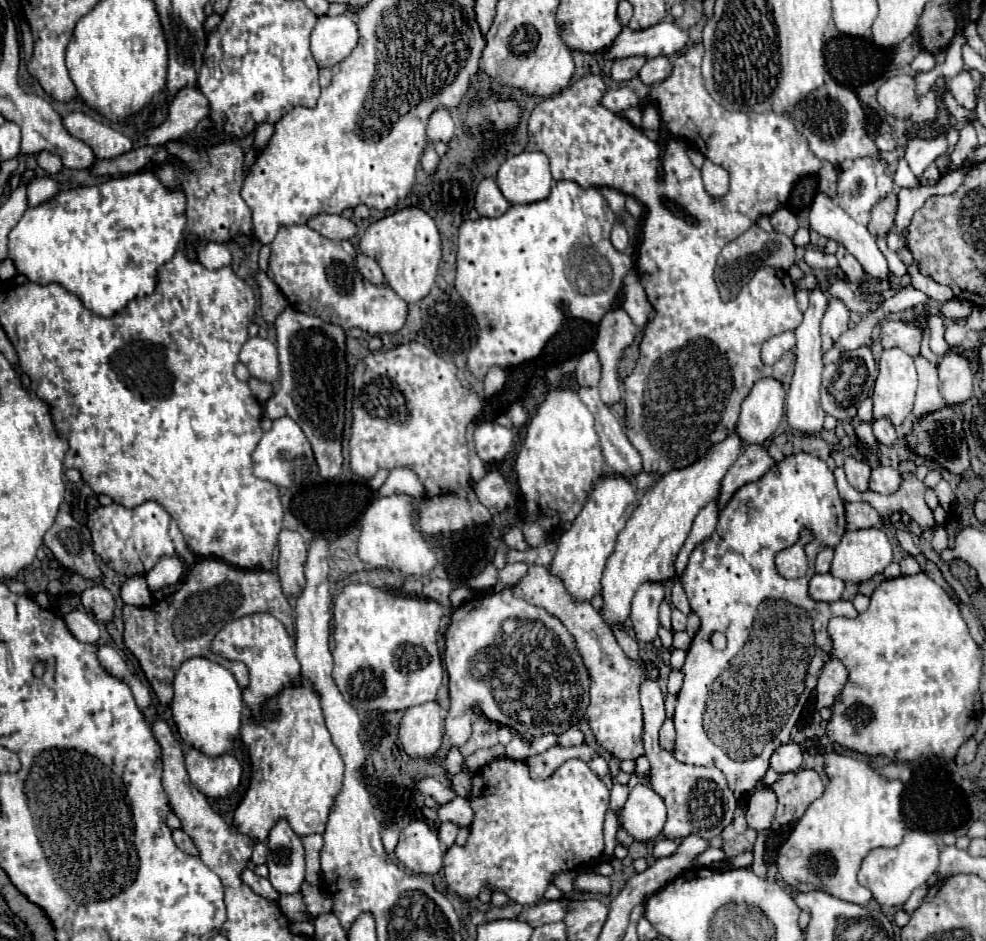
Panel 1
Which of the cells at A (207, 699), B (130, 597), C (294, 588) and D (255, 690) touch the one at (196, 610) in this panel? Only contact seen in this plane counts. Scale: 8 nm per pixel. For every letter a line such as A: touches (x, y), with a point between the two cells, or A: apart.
A: touches (208, 659)
B: touches (138, 607)
C: touches (280, 584)
D: touches (238, 660)

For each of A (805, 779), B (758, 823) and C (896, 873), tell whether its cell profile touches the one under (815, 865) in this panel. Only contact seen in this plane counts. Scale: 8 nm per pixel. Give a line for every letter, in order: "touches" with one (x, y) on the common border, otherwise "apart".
A: touches (811, 803)
B: apart
C: touches (866, 856)

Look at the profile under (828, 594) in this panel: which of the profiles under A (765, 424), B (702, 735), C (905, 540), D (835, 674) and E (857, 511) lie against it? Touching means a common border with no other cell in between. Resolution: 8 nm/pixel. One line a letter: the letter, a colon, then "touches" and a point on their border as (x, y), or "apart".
A: apart
B: touches (817, 599)
C: apart
D: apart
E: apart

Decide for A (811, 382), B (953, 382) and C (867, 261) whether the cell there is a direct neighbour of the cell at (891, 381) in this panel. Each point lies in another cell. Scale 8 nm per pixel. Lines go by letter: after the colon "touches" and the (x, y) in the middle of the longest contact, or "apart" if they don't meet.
A: apart
B: apart
C: apart

